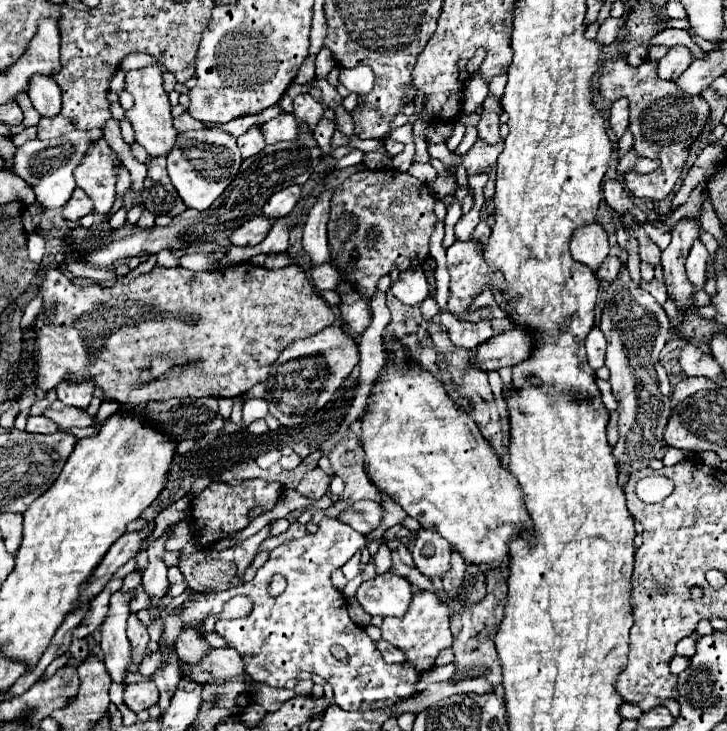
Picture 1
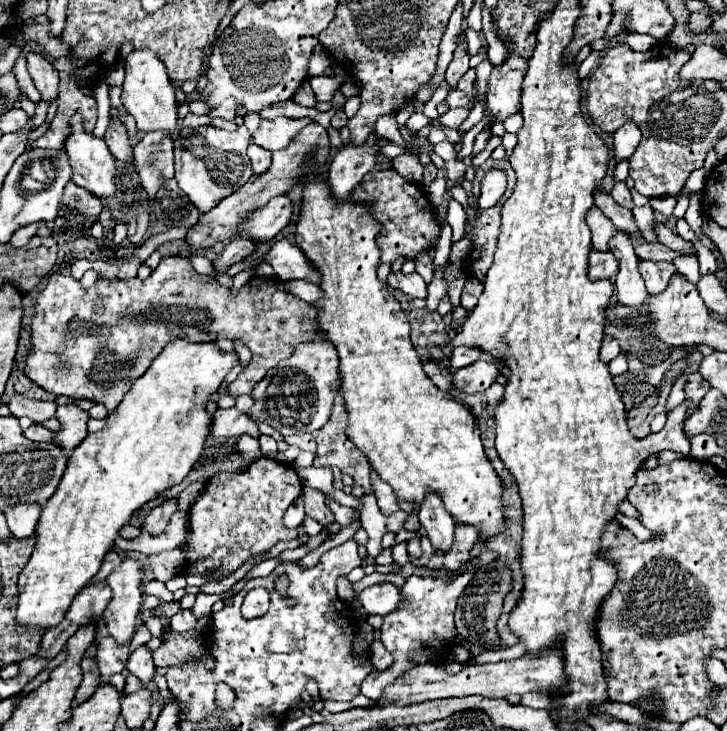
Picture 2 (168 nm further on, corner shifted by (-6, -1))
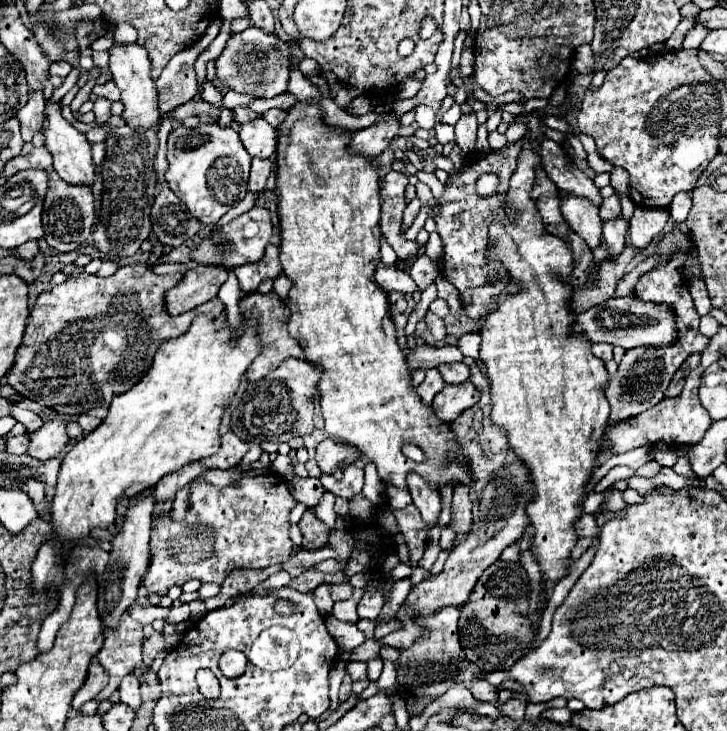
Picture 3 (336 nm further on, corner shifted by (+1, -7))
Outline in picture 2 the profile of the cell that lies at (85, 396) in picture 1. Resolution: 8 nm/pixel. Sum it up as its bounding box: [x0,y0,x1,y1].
[51,403,89,451]

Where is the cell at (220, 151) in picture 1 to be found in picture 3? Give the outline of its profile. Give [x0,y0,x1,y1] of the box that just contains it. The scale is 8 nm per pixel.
[168,125,252,223]

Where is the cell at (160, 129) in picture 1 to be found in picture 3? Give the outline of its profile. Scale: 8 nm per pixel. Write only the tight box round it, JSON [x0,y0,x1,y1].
[110,43,162,129]

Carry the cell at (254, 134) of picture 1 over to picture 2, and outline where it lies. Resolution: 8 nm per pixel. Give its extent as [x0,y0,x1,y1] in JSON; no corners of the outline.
[247,145,271,175]

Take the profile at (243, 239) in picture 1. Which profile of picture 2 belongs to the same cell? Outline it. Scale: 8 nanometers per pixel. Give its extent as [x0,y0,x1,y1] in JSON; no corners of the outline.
[213,239,255,273]

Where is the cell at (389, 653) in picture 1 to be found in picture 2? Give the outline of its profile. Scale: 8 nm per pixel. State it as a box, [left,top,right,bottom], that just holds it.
[371,641,393,671]

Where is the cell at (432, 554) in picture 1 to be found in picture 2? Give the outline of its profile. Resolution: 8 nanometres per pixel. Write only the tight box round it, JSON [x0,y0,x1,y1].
[419,491,455,553]

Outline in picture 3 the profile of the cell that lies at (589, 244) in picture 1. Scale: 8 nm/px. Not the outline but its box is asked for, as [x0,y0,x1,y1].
[562,195,604,249]

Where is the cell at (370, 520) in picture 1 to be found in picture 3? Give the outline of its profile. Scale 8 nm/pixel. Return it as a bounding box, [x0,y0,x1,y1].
[288,477,324,509]

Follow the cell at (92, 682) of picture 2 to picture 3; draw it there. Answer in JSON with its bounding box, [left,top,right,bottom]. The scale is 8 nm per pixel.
[72,661,108,711]

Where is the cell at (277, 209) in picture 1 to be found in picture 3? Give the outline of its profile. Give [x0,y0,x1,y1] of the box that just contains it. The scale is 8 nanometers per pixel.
[192,207,272,269]

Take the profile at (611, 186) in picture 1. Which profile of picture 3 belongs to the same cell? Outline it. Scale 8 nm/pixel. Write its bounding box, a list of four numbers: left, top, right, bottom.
[600,195,620,221]

